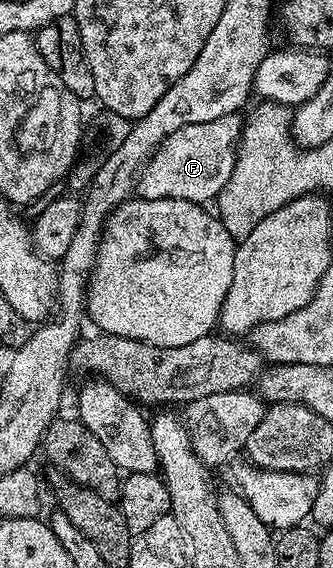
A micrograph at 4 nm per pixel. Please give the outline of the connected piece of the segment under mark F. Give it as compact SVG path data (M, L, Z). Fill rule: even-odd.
M234 114L175 130L142 167L139 173L140 195L147 200L179 198L202 206L216 201L233 173L242 127L242 117Z

